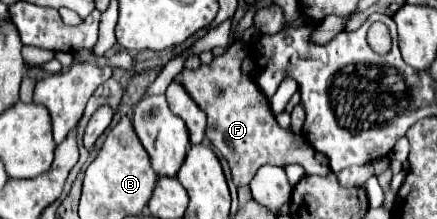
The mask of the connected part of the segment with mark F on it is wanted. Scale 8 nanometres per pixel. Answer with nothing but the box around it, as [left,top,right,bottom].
[175,42,329,186]

